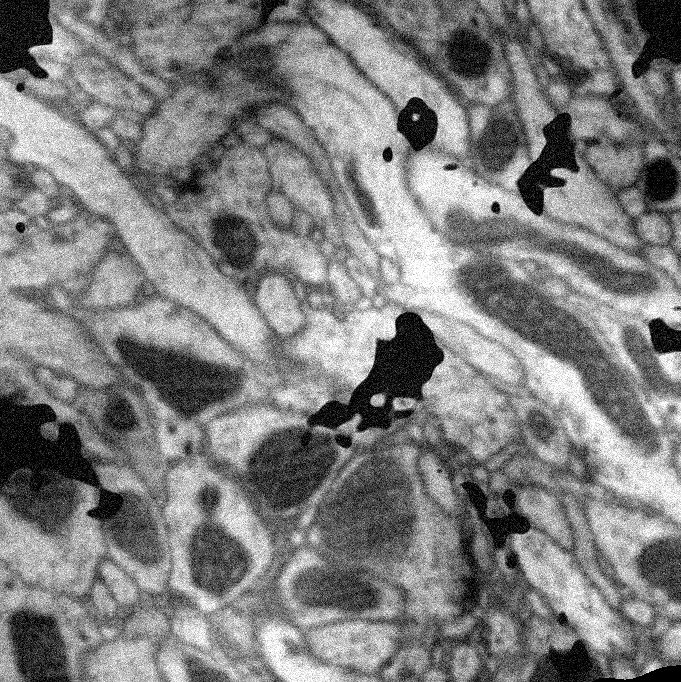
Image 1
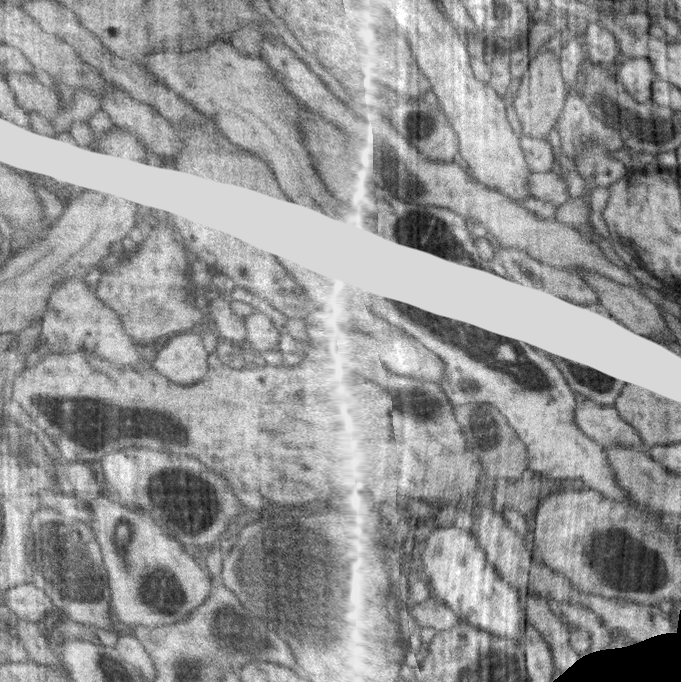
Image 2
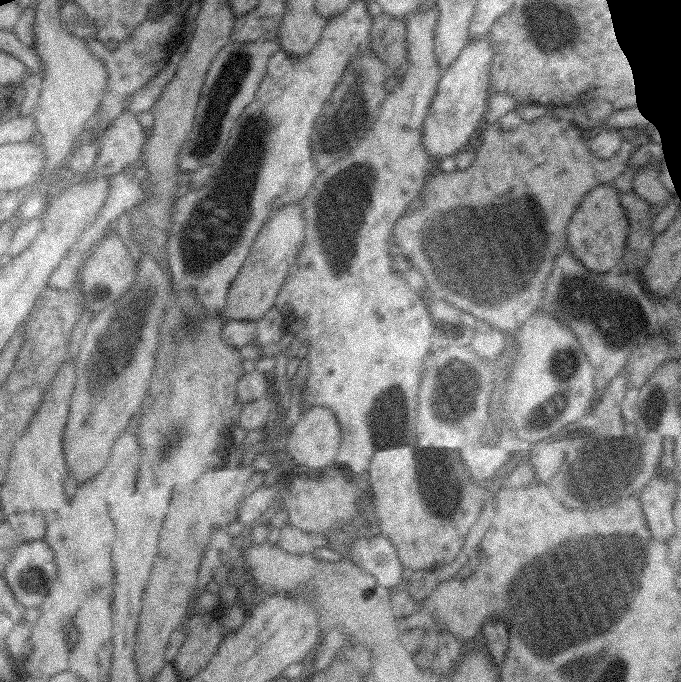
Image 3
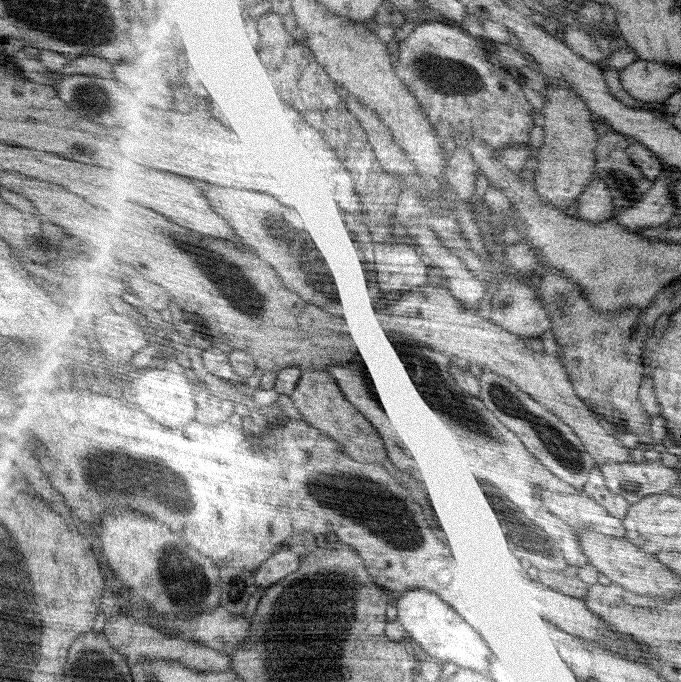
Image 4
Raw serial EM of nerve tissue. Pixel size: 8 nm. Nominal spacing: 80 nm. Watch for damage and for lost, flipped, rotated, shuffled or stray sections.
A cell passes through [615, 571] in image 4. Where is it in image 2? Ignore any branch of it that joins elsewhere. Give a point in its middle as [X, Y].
[646, 481]

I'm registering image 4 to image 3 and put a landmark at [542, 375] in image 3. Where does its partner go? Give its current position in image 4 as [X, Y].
[181, 679]

